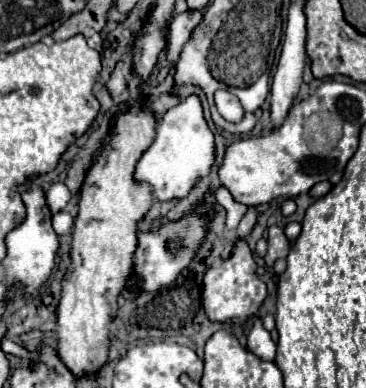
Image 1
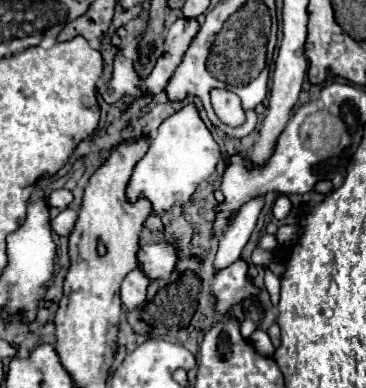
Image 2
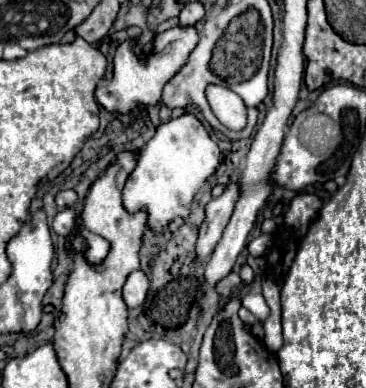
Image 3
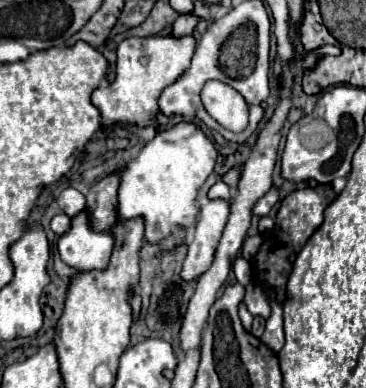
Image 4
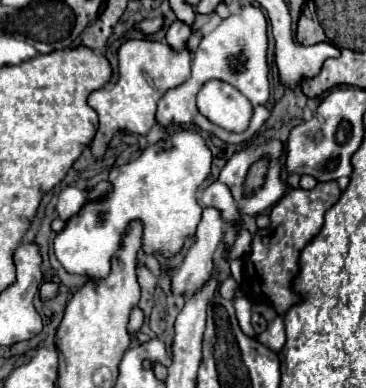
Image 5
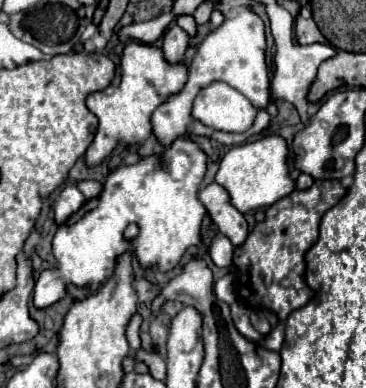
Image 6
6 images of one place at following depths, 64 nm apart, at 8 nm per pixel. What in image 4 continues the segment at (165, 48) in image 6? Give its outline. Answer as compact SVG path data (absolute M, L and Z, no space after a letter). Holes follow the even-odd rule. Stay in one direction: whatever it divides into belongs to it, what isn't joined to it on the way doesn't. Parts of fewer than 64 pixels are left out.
M182 14L182 16L178 16L178 18L176 18L176 22L174 22L174 26L172 26L170 36L172 36L172 38L188 36L188 34L192 34L192 30L194 30L194 26L196 26L196 24L198 24L198 18L196 18L194 14Z

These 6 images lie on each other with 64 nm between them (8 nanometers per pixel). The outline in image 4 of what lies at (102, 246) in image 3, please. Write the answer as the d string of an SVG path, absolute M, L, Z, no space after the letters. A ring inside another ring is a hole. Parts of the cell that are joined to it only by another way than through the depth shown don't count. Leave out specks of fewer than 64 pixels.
M88 210L72 218L70 230L58 238L58 254L64 264L78 272L106 270L114 250L114 236L110 232L94 232Z

